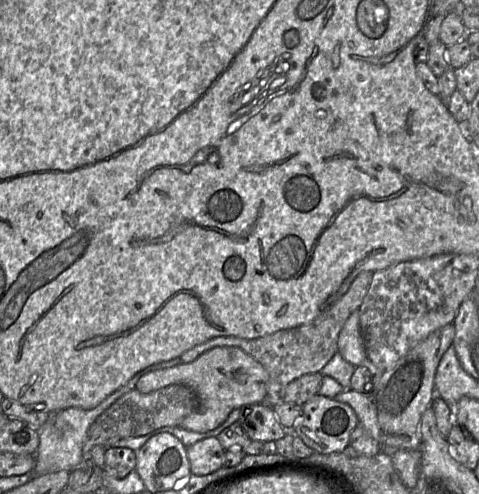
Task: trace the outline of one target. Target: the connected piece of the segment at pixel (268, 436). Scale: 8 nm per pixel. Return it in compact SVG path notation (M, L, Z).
M266 404L243 407L238 423L251 440L262 443L277 441L290 431L280 424L274 409Z

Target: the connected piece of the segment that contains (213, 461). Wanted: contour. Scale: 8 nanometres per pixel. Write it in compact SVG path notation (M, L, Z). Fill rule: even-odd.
M216 437L202 439L187 447L190 473L205 476L224 467L225 452Z

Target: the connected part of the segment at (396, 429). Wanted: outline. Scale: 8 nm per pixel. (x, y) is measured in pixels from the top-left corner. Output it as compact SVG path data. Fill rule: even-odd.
M453 323L433 331L390 369L384 371L370 392L344 389L334 397L355 411L359 424L374 438L381 449L392 446L399 450L419 449L421 444L420 420L434 399L434 377L445 351L455 336Z

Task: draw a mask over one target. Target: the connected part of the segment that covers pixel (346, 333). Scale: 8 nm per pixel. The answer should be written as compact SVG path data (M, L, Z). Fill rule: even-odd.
M358 310L348 317L339 333L338 352L353 366L359 366L368 361L359 326Z

